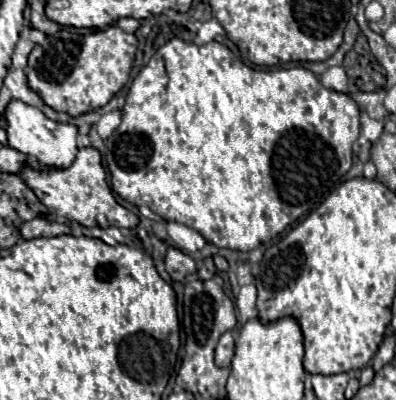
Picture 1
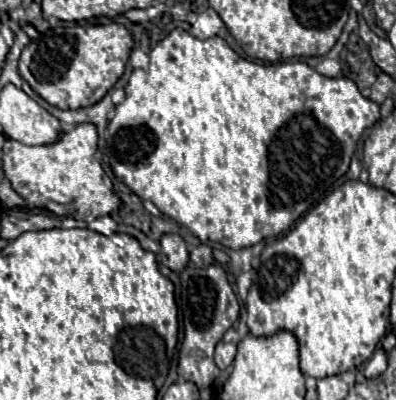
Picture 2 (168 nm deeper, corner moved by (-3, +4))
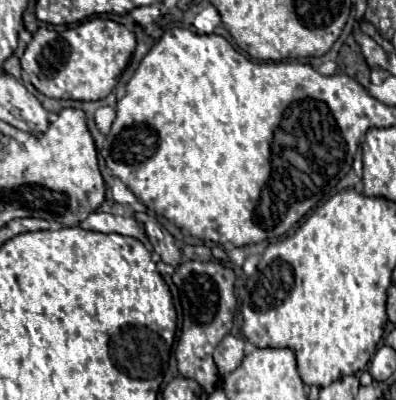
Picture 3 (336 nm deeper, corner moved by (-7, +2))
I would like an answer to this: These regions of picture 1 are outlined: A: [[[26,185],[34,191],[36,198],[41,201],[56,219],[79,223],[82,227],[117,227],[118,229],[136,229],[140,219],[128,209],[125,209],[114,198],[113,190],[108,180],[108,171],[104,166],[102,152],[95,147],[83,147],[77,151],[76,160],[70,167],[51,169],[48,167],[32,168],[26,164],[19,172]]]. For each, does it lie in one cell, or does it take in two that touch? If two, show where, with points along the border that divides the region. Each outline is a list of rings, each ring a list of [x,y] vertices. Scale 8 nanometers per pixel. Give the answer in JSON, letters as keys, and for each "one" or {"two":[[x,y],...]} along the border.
{"A":"one"}

